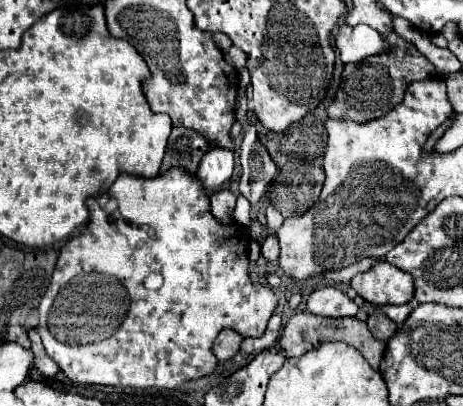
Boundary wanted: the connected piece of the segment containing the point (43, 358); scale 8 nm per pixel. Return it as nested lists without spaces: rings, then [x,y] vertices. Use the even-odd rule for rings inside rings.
[[[35,328],[29,330],[29,340],[31,340],[31,350],[33,350],[33,354],[35,354],[35,368],[37,368],[43,376],[53,378],[53,376],[59,372],[59,368],[57,368],[57,364],[47,356],[47,352],[45,352],[45,348],[43,348],[43,344],[41,344],[41,338],[39,338],[39,334],[37,334]]]

